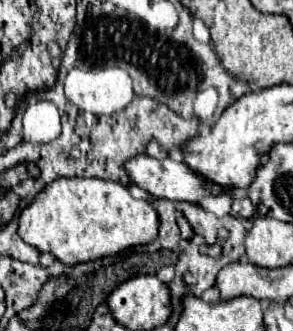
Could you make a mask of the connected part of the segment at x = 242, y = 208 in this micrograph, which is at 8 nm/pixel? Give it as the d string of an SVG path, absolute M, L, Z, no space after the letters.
M240 196L240 198L234 198L234 202L232 202L232 212L230 212L230 214L232 214L234 218L240 218L240 220L244 220L244 218L250 220L250 218L256 214L256 210L254 210L250 198Z

